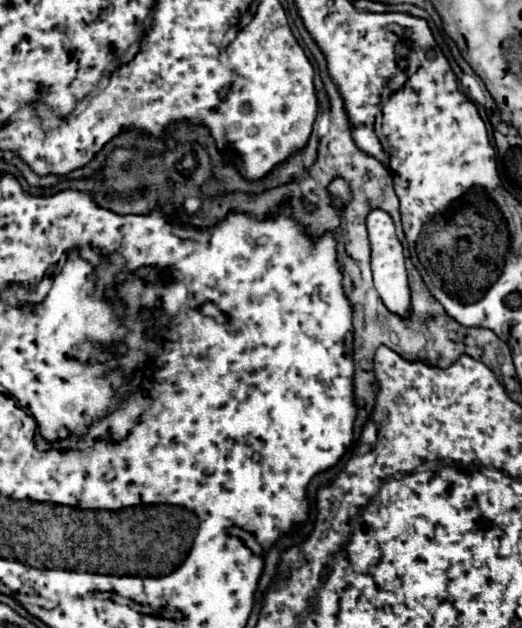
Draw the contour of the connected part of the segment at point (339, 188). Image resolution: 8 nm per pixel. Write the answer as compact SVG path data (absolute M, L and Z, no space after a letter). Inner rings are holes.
M334 177L330 181L330 185L326 187L326 191L328 191L330 201L332 201L332 205L336 209L344 209L344 205L352 199L352 189L350 189L350 185L342 177Z

